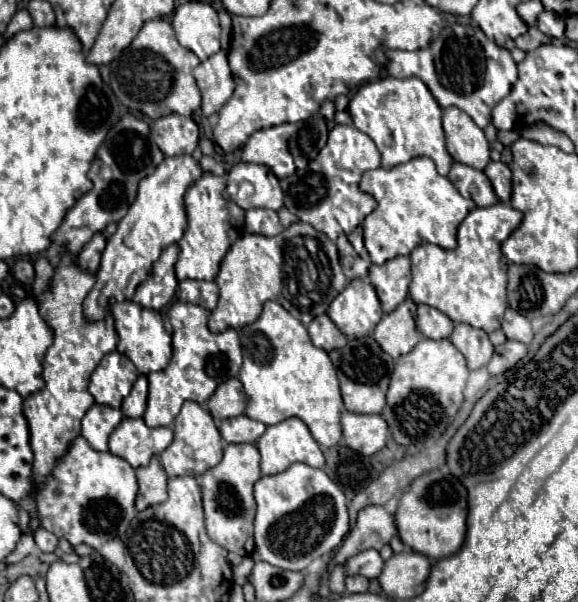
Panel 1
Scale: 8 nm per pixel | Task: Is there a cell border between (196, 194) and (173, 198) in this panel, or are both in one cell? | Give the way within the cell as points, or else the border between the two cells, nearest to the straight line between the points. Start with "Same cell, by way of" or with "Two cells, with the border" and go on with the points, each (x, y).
Two cells, with the border (178, 243), (183, 238), (185, 228), (187, 227), (184, 195), (187, 188), (204, 173)

